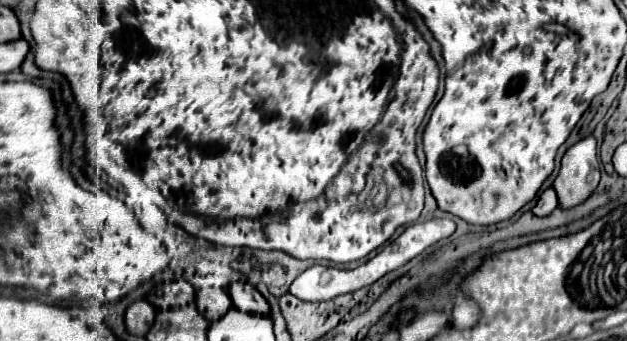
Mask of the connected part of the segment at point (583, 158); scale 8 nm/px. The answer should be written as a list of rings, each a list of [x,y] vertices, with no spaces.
[[[589,135],[571,145],[561,159],[561,169],[553,183],[559,197],[559,207],[569,209],[583,203],[595,191],[597,183],[599,161],[595,151],[595,137]]]

